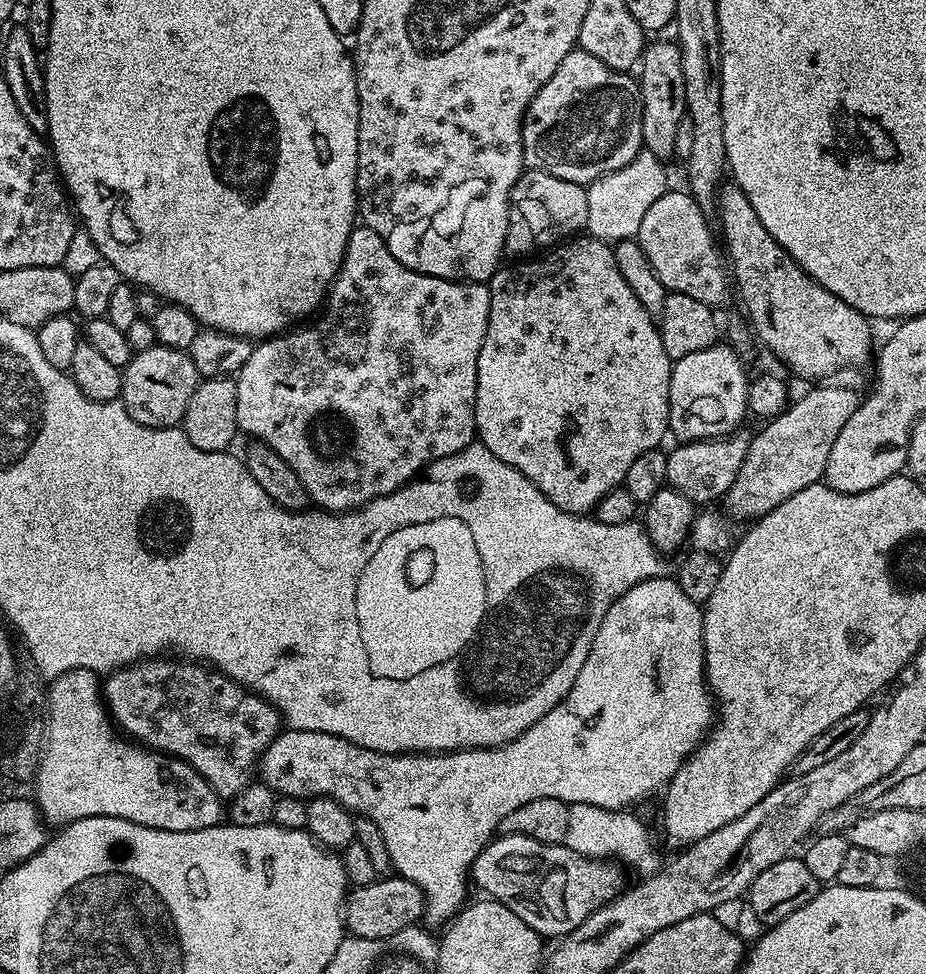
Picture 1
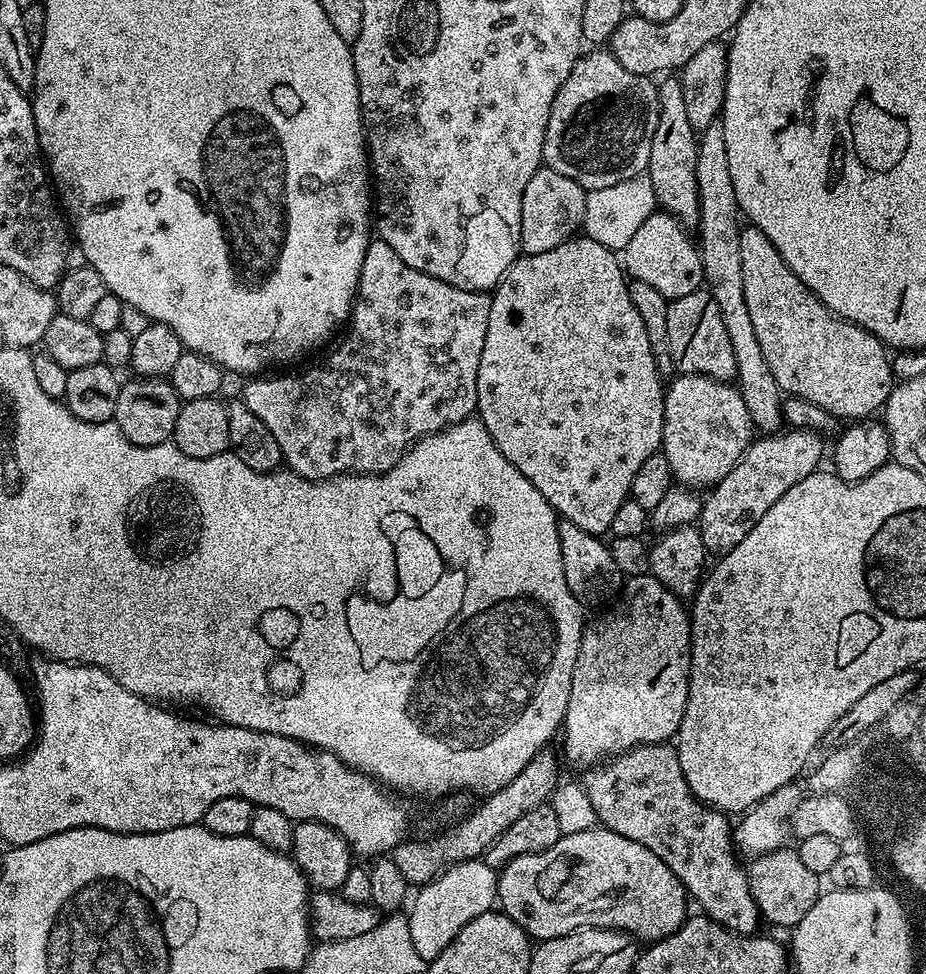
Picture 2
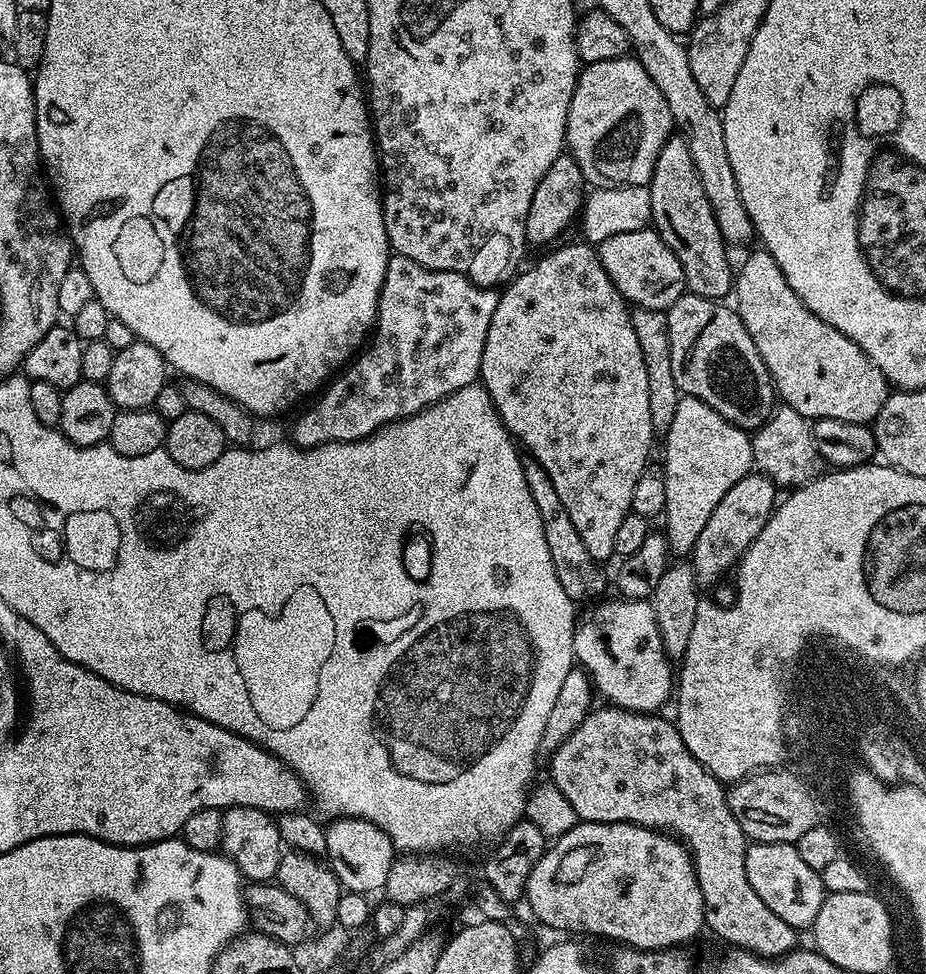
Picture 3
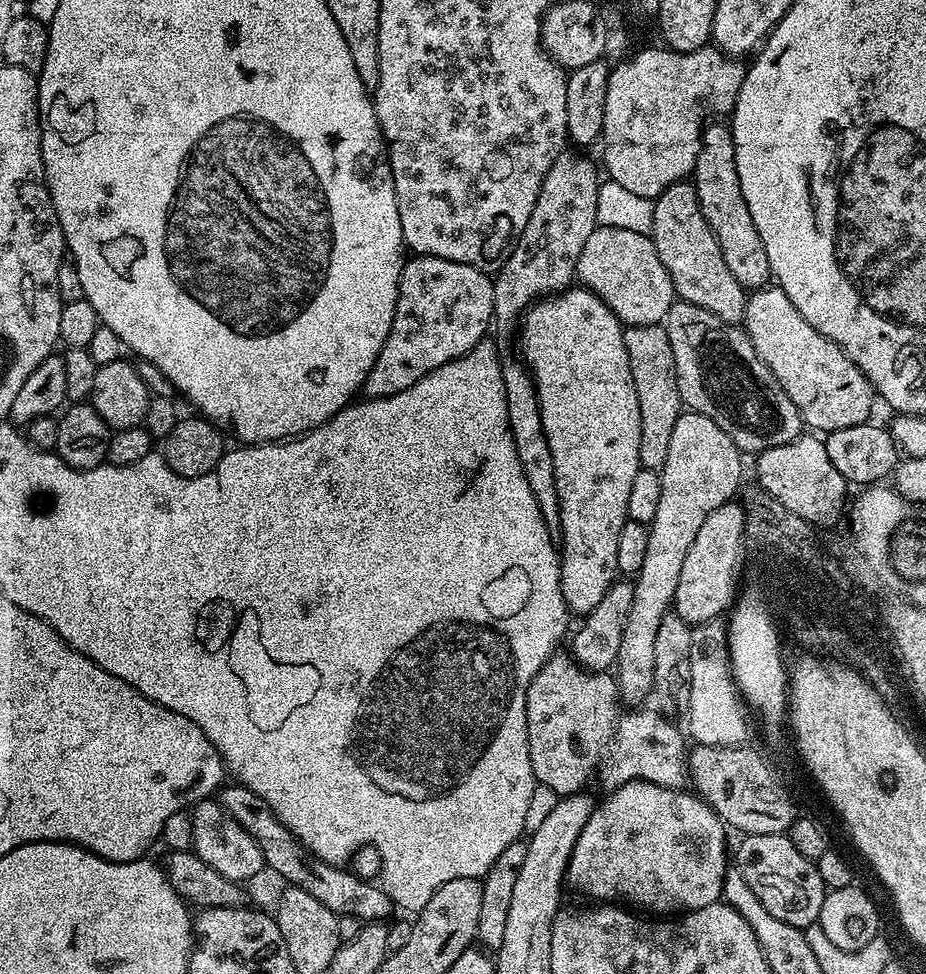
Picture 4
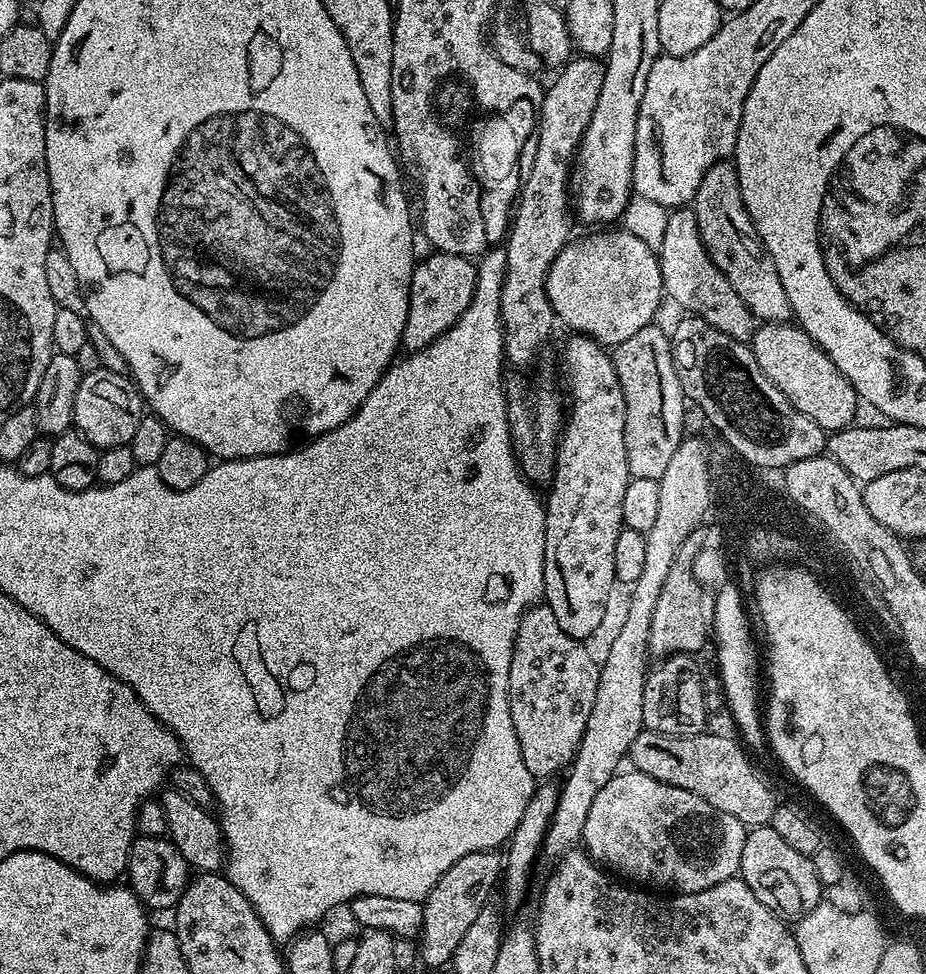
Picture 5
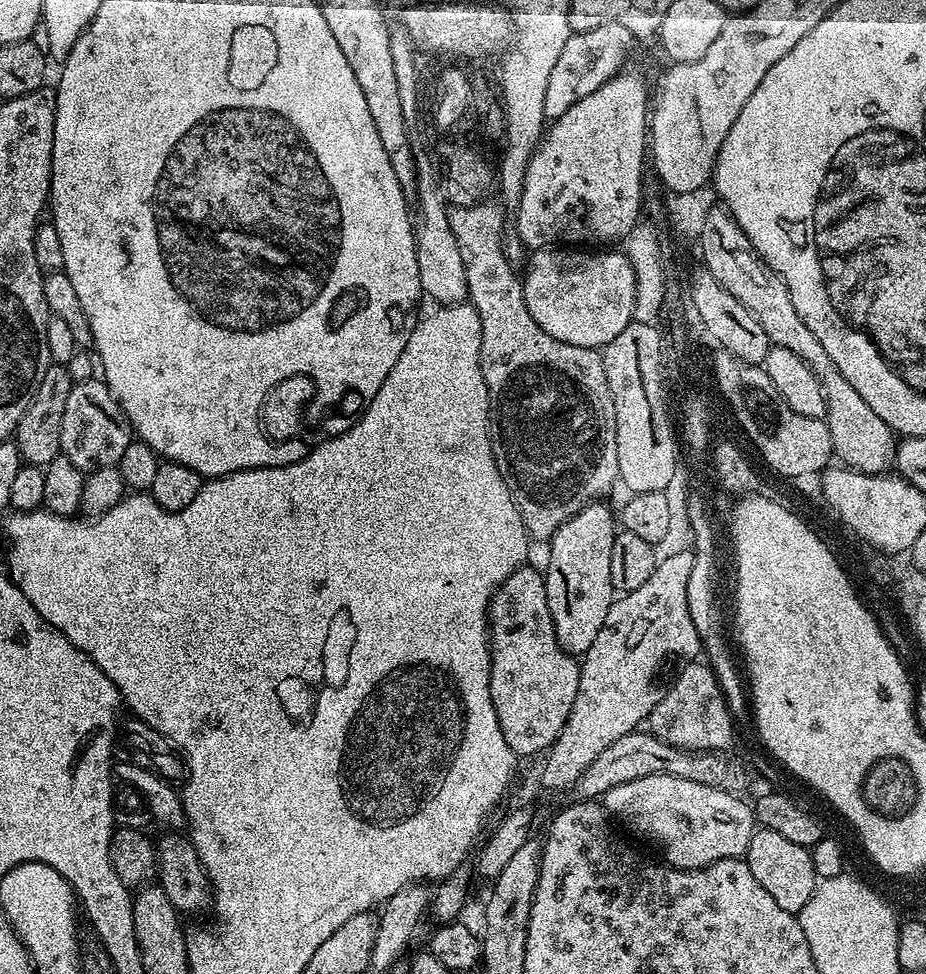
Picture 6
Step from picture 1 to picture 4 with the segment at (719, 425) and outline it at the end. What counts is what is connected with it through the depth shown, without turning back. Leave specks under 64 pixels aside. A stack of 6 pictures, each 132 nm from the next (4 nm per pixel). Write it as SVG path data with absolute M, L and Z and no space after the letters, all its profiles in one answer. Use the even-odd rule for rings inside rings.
M691 410L681 411L678 422L674 422L674 434L670 434L670 451L666 454L664 467L659 469L662 482L662 498L658 502L658 514L654 514L654 522L650 525L650 546L646 546L646 559L642 562L642 570L635 577L634 606L630 608L630 618L626 620L626 630L622 634L621 646L618 649L614 672L616 685L620 688L620 698L625 705L640 706L647 696L654 692L654 638L658 638L658 625L662 618L669 615L678 590L678 574L682 574L682 561L698 535L702 522L718 510L718 506L729 503L741 491L740 475L744 472L742 453L736 444L706 414Z

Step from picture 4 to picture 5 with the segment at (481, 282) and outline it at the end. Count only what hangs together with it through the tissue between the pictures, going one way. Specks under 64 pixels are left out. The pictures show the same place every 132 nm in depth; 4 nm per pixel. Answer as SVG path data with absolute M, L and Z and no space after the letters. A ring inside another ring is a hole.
M433 251L412 269L408 313L404 327L403 347L408 352L417 352L433 344L443 332L458 322L460 315L468 309L476 289L476 264L467 256L455 256Z

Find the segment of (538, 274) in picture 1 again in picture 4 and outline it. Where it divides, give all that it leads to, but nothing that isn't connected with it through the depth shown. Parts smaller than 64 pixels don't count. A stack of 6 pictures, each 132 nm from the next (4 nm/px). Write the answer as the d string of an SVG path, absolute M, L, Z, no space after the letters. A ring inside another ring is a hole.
M569 286L562 292L545 296L543 300L536 301L524 313L519 325L520 352L523 363L527 365L536 384L536 397L540 403L542 426L546 430L546 442L550 442L550 454L554 458L554 478L558 486L558 502L560 503L560 534L558 537L558 551L560 553L560 585L562 598L566 602L569 613L586 614L602 602L606 590L615 584L618 579L618 537L622 526L628 518L626 502L630 489L634 483L634 474L640 472L640 447L642 446L642 410L638 410L638 390L634 390L634 374L630 374L630 358L626 354L624 341L625 325L610 310L600 298L594 295L589 288L583 286Z

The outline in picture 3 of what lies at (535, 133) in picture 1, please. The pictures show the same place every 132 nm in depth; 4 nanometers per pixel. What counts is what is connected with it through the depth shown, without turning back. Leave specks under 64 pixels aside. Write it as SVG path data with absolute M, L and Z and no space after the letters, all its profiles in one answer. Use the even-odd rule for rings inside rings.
M626 55L581 67L576 89L570 98L564 143L567 155L574 158L578 170L582 170L585 181L593 189L648 185L658 162L658 154L673 132L670 106L666 106L662 90L654 86L654 78L646 74L639 60Z

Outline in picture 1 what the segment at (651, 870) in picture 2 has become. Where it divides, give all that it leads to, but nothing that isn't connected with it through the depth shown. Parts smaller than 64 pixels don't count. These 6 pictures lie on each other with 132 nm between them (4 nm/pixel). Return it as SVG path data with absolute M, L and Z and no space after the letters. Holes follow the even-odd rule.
M500 834L476 855L470 880L484 891L481 893L485 897L514 910L541 937L563 938L582 926L591 912L620 895L626 884L623 871L619 863L583 856L563 843L543 844L529 836Z

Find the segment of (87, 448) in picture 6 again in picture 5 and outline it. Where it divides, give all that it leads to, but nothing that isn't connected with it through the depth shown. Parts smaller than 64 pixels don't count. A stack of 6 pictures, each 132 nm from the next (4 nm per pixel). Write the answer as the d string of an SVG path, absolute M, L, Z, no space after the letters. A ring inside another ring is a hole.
M99 368L93 372L83 373L80 377L78 394L74 394L75 431L86 437L95 448L105 449L123 444L131 445L134 429L138 427L141 416L145 415L146 404L135 383L128 382L123 388L126 377L114 374L114 370Z

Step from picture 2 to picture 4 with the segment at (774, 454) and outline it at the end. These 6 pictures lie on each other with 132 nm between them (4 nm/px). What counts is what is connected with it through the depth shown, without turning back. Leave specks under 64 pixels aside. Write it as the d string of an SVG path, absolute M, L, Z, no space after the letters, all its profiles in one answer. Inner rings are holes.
M740 502L718 506L718 510L714 510L706 522L702 522L690 551L682 561L682 574L678 574L675 615L695 626L723 617L732 608L738 596L738 573L742 568L740 543L743 545L745 540L746 509Z

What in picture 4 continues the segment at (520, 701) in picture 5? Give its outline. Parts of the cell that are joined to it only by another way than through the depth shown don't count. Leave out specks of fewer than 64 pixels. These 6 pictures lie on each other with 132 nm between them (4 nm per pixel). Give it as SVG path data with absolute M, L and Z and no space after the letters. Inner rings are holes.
M563 650L550 657L530 682L526 700L528 753L536 783L550 786L550 790L554 790L557 797L573 796L575 792L585 791L589 787L587 784L596 772L604 790L619 788L621 784L635 780L683 789L690 780L686 747L684 748L685 733L681 729L680 733L667 720L669 717L663 711L651 712L648 706L624 710L628 712L620 716L621 704L620 688L611 671L587 671Z

